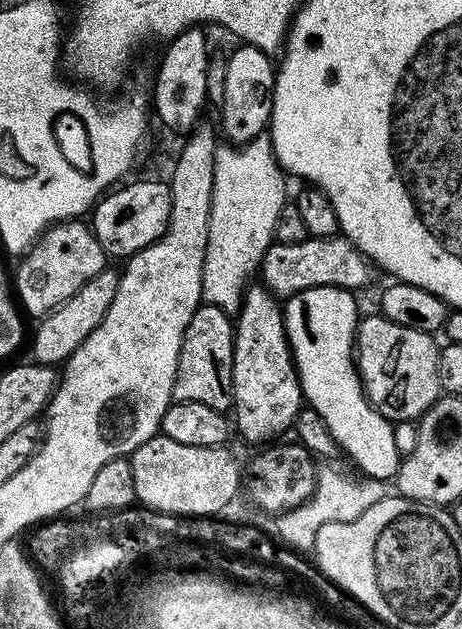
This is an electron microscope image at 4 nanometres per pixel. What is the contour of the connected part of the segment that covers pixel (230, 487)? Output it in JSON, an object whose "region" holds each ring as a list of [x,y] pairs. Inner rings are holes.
{"region":[[[156,436],[145,440],[129,456],[133,468],[133,488],[135,497],[144,502],[146,509],[160,514],[176,516],[215,516],[218,510],[223,510],[235,498],[235,493],[241,490],[241,466],[235,463],[233,455],[222,445],[190,446],[177,443],[176,440],[164,436]]]}

